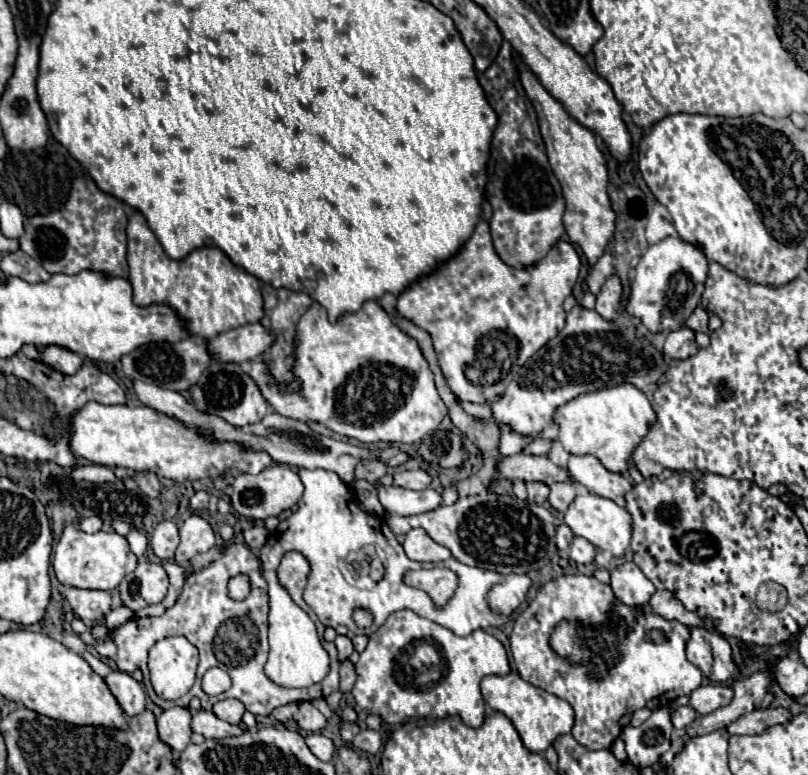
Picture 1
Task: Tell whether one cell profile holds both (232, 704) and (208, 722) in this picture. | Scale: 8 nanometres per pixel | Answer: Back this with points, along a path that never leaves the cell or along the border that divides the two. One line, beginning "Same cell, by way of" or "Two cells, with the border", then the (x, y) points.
Two cells, with the border (212, 711), (215, 713), (215, 716), (217, 716), (217, 718), (220, 718), (225, 722), (230, 722), (231, 724), (236, 725), (242, 725)

